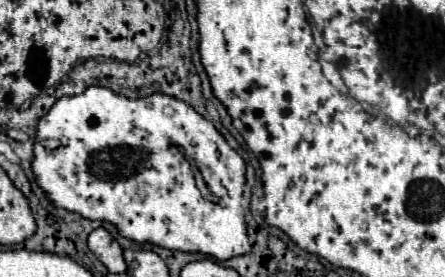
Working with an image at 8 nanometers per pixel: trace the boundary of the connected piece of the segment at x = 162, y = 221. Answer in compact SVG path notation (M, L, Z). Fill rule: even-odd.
M88 87L84 93L74 95L74 97L62 97L54 103L54 107L38 121L38 133L36 133L36 143L34 143L34 161L32 161L32 169L36 175L38 185L50 195L50 201L56 207L74 211L86 219L100 219L100 221L108 221L112 225L116 225L120 229L120 233L128 239L134 239L138 243L156 243L164 249L176 249L176 251L190 251L190 253L206 253L206 255L214 255L216 259L232 259L238 255L244 255L252 249L250 241L248 241L248 231L246 231L246 205L244 205L244 187L246 187L246 163L244 159L228 145L228 141L220 135L220 131L208 121L204 119L198 111L194 111L192 105L164 95L164 93L152 93L148 97L142 99L128 99L120 93L114 93L108 87ZM48 141L60 141L58 147L50 149L46 143ZM196 175L202 177L204 185L208 187L208 191L212 193L212 197L204 197Z

